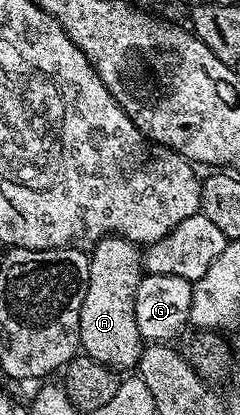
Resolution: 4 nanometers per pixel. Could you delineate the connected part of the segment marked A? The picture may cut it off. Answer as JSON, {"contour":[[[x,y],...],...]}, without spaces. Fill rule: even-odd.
{"contour":[[[122,235],[103,237],[90,250],[89,283],[85,303],[81,303],[79,344],[86,356],[116,371],[138,366],[145,348],[135,314],[135,292],[144,273],[140,246]]]}

